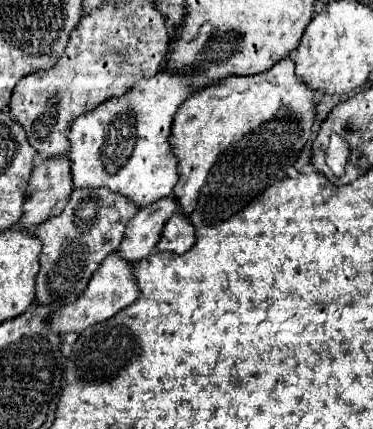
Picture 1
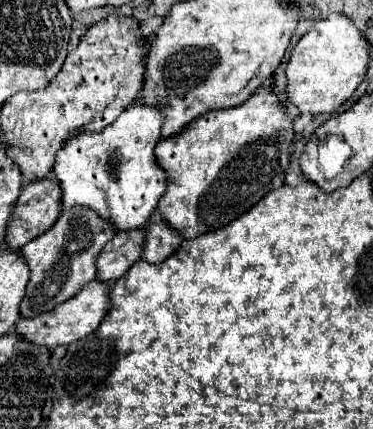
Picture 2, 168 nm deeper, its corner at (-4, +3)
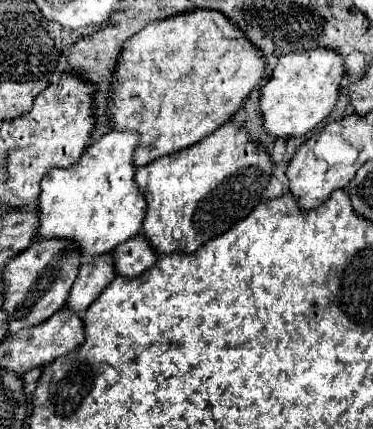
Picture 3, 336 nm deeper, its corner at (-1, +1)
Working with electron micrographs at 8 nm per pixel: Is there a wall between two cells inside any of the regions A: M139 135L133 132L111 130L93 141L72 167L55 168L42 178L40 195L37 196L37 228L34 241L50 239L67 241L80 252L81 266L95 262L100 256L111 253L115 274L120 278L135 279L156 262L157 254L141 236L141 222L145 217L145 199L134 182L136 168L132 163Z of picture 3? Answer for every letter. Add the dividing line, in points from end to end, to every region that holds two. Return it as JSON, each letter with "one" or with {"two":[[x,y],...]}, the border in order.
{"A":{"two":[[140,234],[125,240],[110,252]]}}

